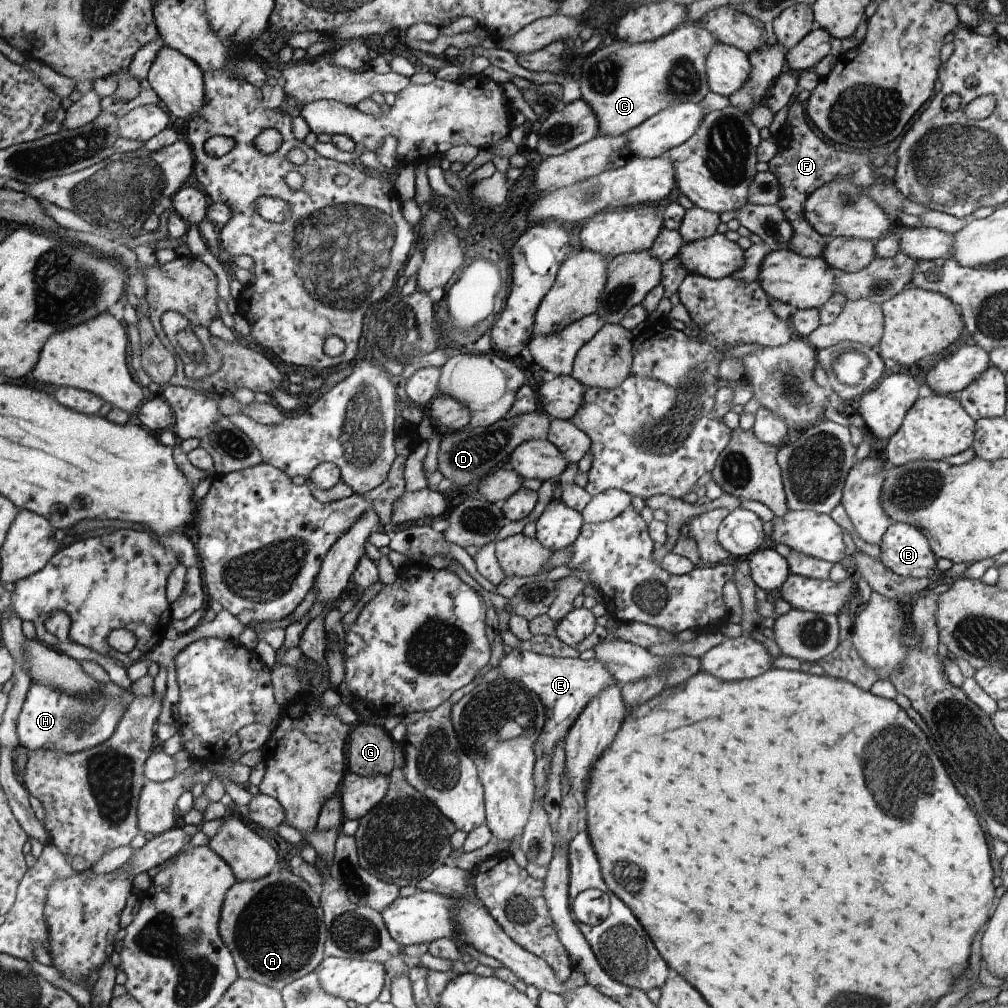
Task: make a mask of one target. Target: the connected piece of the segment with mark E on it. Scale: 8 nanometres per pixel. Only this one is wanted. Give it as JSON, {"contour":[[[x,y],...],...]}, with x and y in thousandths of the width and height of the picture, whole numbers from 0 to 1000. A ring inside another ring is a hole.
{"contour":[[[509,644],[506,649],[500,649],[494,657],[496,672],[506,676],[518,677],[525,685],[528,685],[538,696],[541,702],[542,716],[540,725],[531,737],[531,790],[540,792],[544,786],[544,766],[546,766],[546,754],[550,748],[550,742],[556,734],[560,734],[563,724],[573,715],[573,711],[582,702],[583,696],[603,685],[607,679],[613,679],[607,667],[599,657],[591,653],[575,655],[575,653],[550,653],[548,651],[536,651],[526,645]]]}

